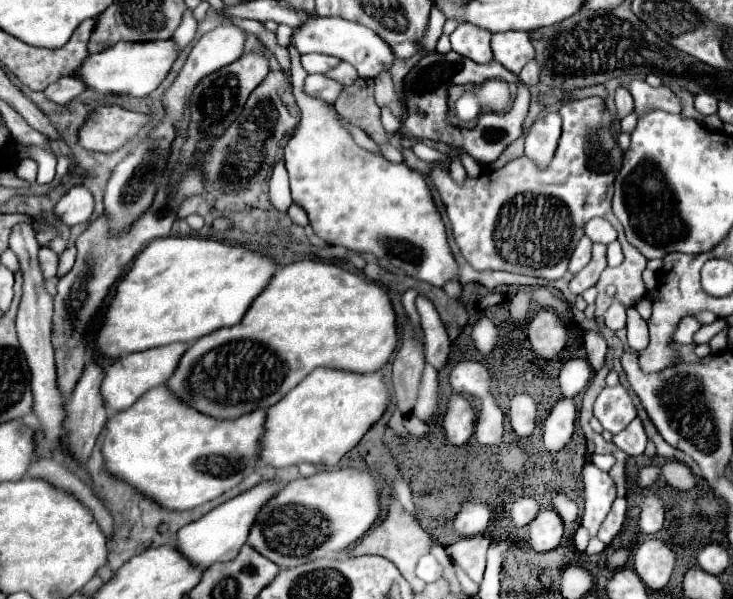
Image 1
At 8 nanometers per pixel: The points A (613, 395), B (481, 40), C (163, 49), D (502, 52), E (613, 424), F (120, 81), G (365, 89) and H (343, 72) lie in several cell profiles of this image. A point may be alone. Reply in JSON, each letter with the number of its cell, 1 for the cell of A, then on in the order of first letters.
{"A":1,"B":2,"C":3,"D":4,"E":1,"F":3,"G":5,"H":6}

